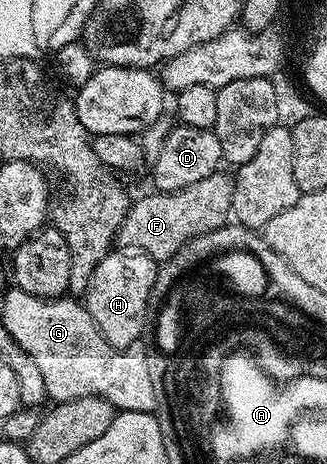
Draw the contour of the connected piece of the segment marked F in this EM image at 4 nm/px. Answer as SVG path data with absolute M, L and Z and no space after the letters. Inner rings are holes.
M217 171L209 175L209 179L201 179L201 183L193 183L193 187L172 193L151 191L148 197L140 201L132 200L131 210L119 227L118 244L141 247L141 251L148 253L156 263L168 261L177 255L177 251L181 251L185 243L228 224L232 216L234 186L235 182L230 176L226 177L223 171Z

